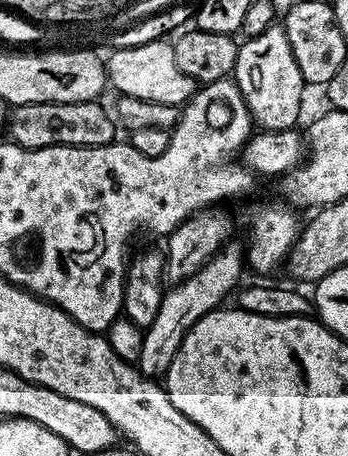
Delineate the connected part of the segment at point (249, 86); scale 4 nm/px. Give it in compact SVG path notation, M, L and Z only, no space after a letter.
M273 24L261 35L247 37L240 44L233 80L251 112L252 122L260 130L293 129L300 124L305 82L282 24Z

